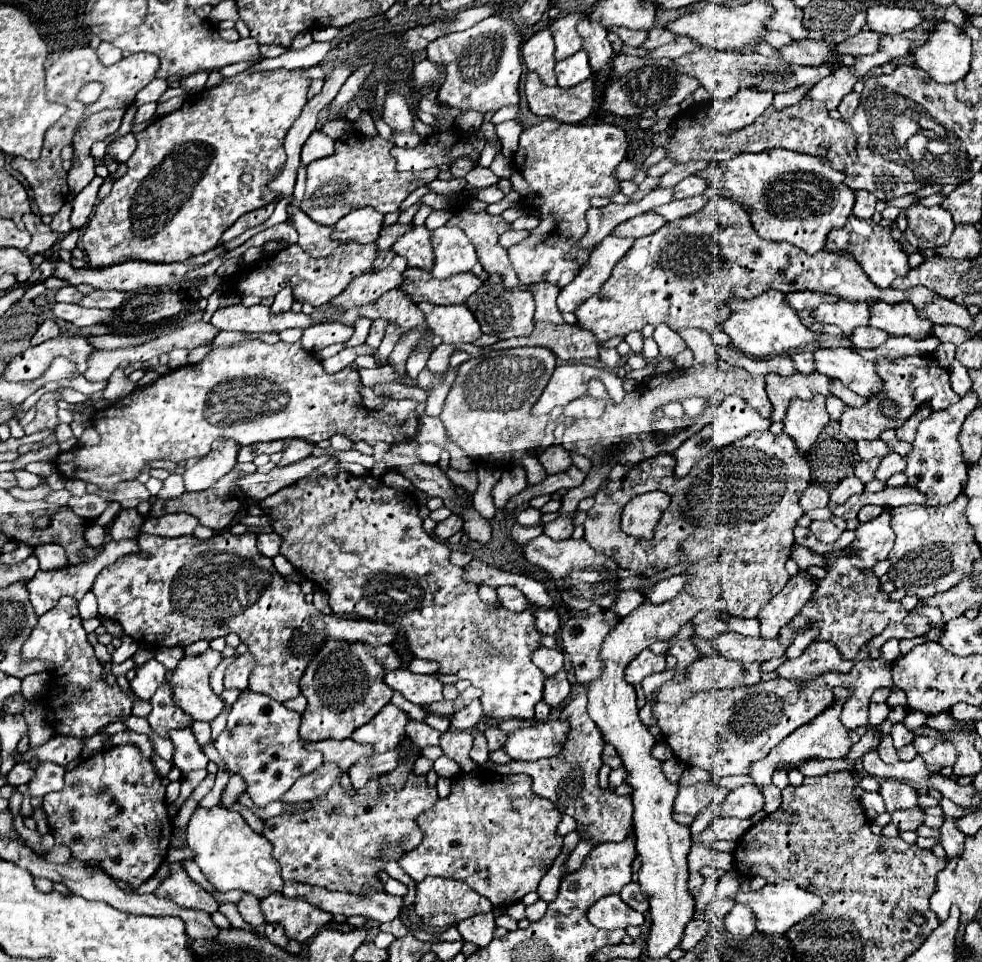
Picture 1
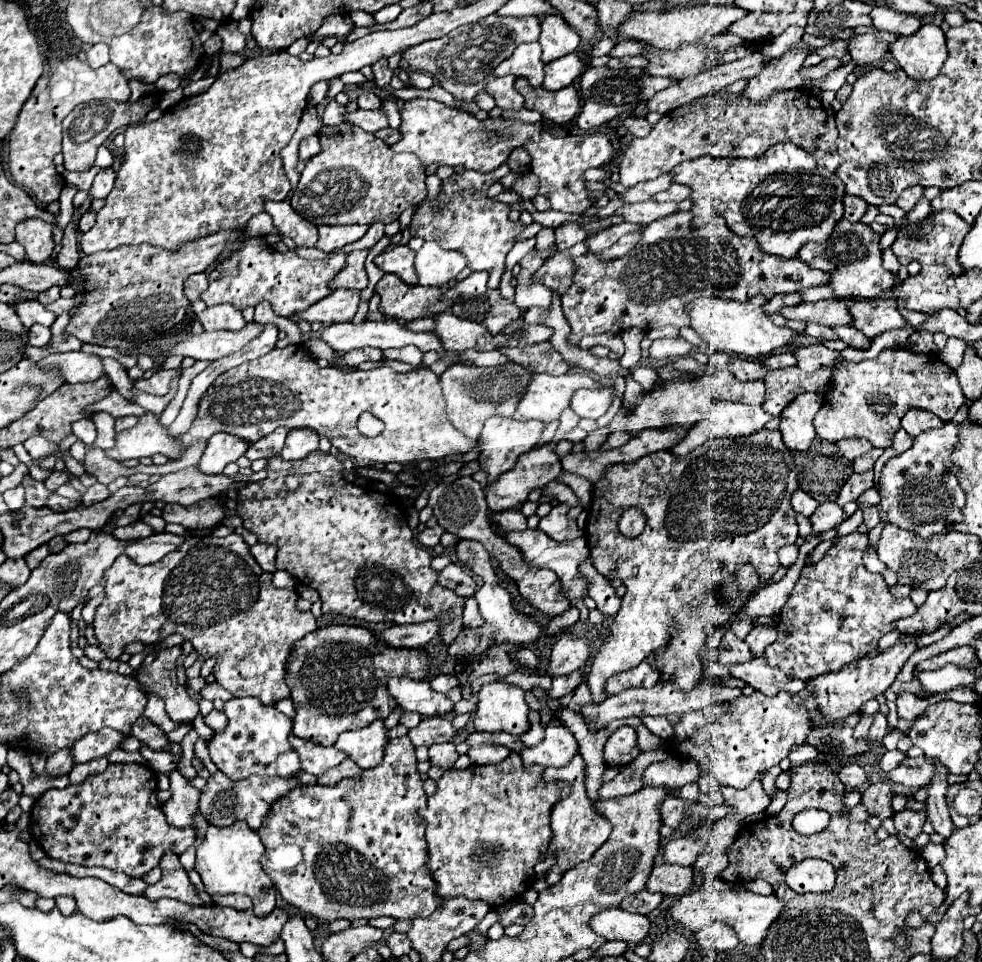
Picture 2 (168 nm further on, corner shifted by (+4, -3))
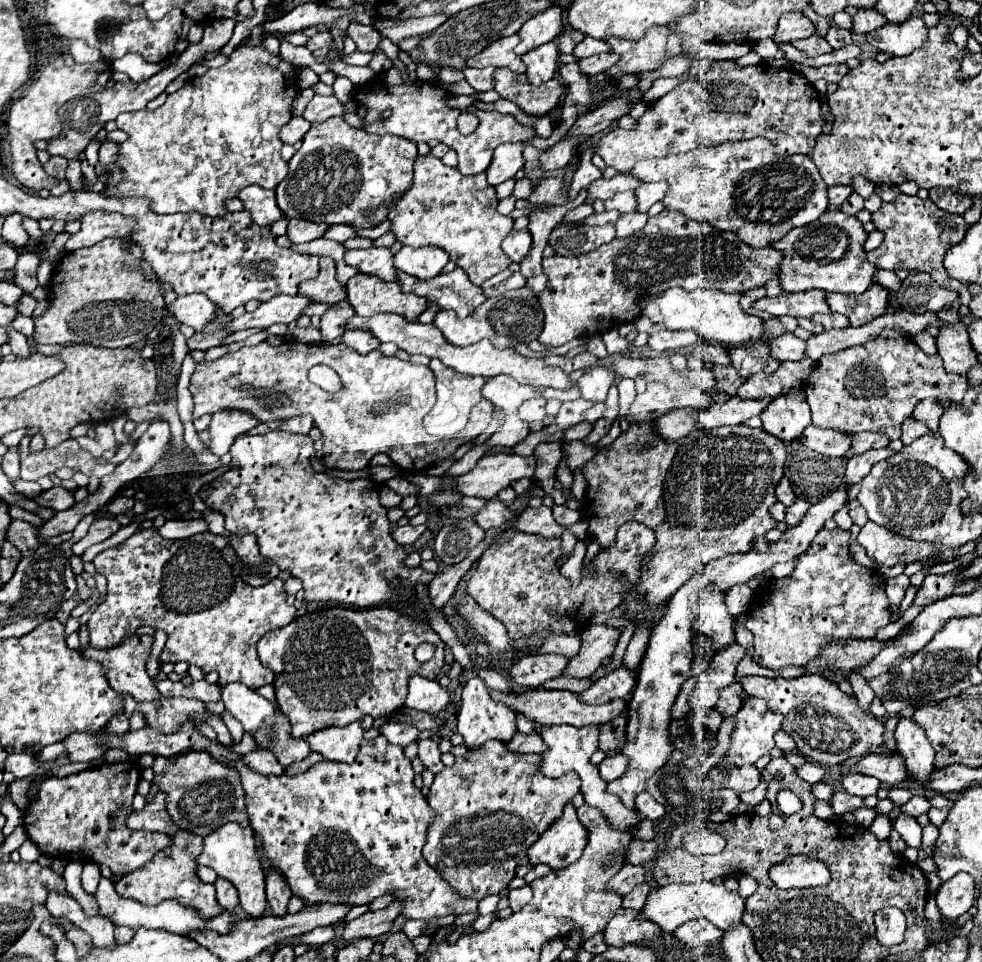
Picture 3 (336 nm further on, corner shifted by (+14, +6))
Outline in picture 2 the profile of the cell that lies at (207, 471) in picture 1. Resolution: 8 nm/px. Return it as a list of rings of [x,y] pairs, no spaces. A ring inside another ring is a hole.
[[[217,432],[209,438],[209,444],[203,452],[199,468],[205,474],[221,474],[223,468],[229,462],[235,462],[237,458],[241,458],[247,448],[249,444],[243,438],[227,434],[227,432]]]

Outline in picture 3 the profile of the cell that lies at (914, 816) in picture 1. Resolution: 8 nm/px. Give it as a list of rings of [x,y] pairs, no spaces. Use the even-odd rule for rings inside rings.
[[[913,795],[905,805],[899,807],[903,815],[911,815],[911,817],[919,817],[921,813],[927,813],[931,809],[931,803],[923,797],[923,795]]]

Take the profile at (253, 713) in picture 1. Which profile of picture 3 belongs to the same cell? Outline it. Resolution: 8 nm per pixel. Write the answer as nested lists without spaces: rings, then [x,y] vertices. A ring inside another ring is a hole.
[[[229,683],[223,687],[221,701],[225,703],[225,709],[243,725],[243,731],[251,737],[255,737],[261,729],[261,723],[265,723],[265,719],[277,711],[275,703],[257,695],[243,683]]]

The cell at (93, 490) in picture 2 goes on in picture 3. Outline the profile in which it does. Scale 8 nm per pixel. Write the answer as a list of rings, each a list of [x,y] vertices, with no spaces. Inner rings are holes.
[[[53,487],[49,491],[43,491],[37,499],[35,499],[41,507],[49,507],[53,511],[61,511],[67,509],[75,503],[73,499],[73,491],[67,491],[65,487]]]

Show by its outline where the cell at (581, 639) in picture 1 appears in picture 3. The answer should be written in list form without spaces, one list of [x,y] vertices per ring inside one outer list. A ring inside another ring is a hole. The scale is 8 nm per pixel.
[[[531,655],[529,659],[517,659],[517,663],[509,669],[509,675],[519,687],[537,687],[547,679],[559,677],[565,665],[565,655]]]

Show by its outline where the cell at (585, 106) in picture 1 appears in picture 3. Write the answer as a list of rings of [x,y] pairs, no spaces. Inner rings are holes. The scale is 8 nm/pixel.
[[[509,69],[495,71],[495,91],[517,103],[529,115],[547,115],[561,101],[565,87],[559,79],[551,79],[539,87],[527,81],[527,75],[515,75]]]

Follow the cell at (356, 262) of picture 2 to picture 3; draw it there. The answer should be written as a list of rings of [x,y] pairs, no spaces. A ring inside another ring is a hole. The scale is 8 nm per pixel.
[[[321,257],[321,265],[319,267],[321,267],[319,269],[319,277],[301,283],[299,293],[311,297],[317,303],[339,303],[339,301],[347,299],[345,285],[341,285],[337,281],[335,261],[331,257]]]

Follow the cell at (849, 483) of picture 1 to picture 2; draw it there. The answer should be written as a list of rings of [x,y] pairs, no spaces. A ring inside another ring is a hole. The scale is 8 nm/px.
[[[867,470],[867,472],[861,472],[861,474],[851,474],[851,478],[845,482],[845,486],[841,488],[841,494],[837,498],[837,504],[843,506],[847,502],[853,502],[857,500],[865,490],[873,488],[873,470]]]

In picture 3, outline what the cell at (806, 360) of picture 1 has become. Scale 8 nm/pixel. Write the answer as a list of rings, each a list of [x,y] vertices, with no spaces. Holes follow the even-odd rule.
[[[753,341],[741,347],[731,347],[729,357],[731,357],[733,367],[743,379],[759,371],[773,373],[779,367],[779,361],[775,361],[769,355],[769,345],[765,341]]]

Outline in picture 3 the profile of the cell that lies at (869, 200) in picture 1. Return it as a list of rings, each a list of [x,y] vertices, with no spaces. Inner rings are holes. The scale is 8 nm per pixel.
[[[837,185],[837,187],[829,187],[829,205],[833,207],[833,209],[839,209],[845,201],[847,201],[847,197],[853,193],[853,189],[851,187],[845,187],[845,185]]]

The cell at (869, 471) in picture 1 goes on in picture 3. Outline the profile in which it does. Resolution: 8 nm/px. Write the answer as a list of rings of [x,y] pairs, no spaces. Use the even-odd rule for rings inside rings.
[[[857,433],[851,439],[853,439],[851,451],[855,455],[859,455],[863,451],[869,451],[869,449],[879,449],[879,447],[889,445],[889,437],[885,437],[883,433]]]

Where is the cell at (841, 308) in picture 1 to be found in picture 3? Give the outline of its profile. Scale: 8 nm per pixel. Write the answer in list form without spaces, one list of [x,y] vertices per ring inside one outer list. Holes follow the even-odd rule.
[[[803,291],[803,293],[783,293],[779,297],[763,297],[753,303],[753,309],[767,311],[771,317],[813,317],[817,313],[829,313],[825,303],[825,291]]]

